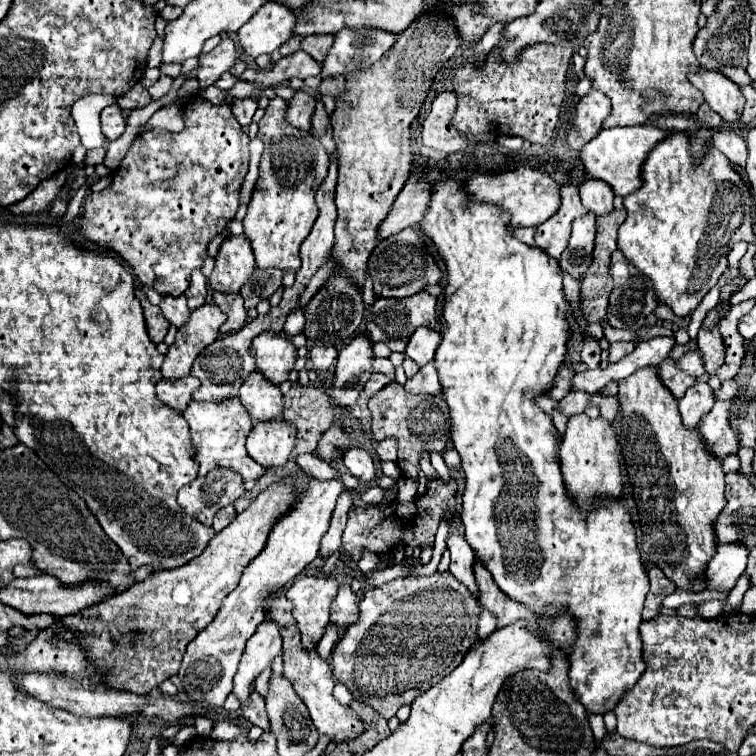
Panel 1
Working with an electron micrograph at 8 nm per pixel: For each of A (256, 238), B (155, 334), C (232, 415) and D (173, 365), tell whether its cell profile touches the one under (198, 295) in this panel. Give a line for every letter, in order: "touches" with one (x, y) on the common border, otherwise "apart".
A: apart
B: apart
C: apart
D: touches (199, 306)

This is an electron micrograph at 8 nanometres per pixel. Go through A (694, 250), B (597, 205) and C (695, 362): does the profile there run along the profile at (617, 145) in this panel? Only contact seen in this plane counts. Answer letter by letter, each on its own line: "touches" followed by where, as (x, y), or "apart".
A: touches (642, 165)
B: touches (602, 181)
C: apart

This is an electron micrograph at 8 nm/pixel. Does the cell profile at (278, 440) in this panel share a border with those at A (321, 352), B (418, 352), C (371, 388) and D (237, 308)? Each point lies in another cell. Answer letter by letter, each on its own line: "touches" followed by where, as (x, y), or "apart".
A: apart
B: apart
C: apart
D: apart

